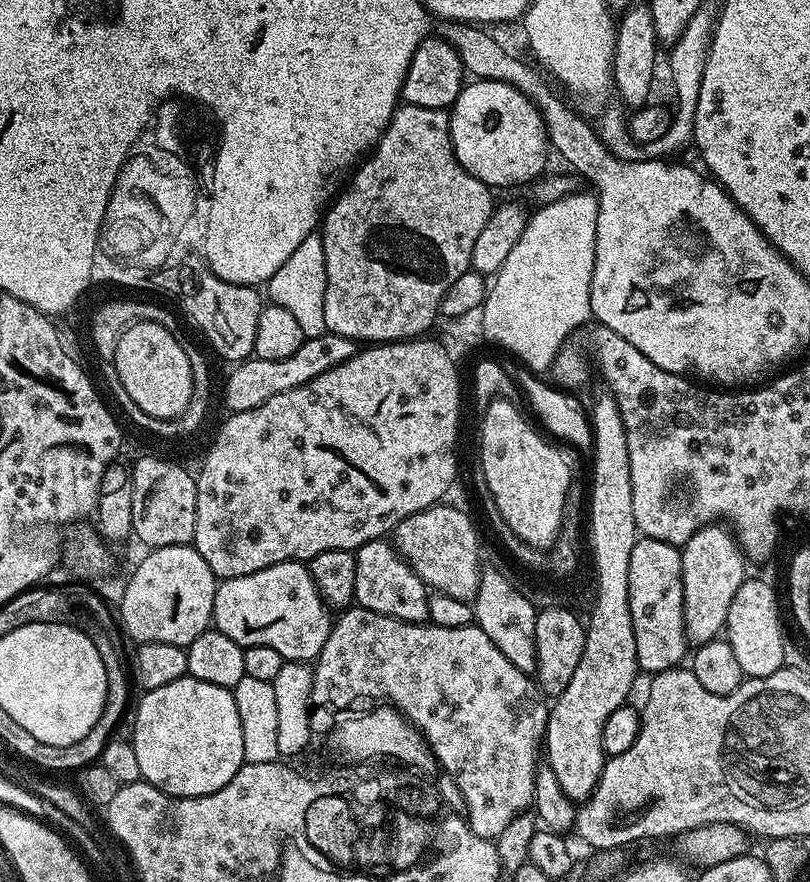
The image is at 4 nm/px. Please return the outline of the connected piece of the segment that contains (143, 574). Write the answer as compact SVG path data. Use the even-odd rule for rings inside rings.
M179 544L178 546L166 546L165 548L153 548L140 560L140 565L132 572L132 577L127 577L127 584L125 586L125 597L122 598L118 605L120 611L120 618L118 620L121 624L124 623L124 628L133 636L133 641L136 642L170 642L170 646L178 646L179 648L187 648L189 644L194 642L194 638L198 638L202 633L209 631L212 624L212 611L214 610L214 594L216 593L216 585L218 578L210 570L210 566L206 566L206 558L202 558L202 554L198 554L198 550L194 546L187 544Z

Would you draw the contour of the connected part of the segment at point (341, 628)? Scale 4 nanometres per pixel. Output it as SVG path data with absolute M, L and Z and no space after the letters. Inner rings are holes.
M349 606L335 617L330 638L326 638L326 646L322 646L320 655L314 661L312 669L313 688L311 696L311 724L313 733L320 734L320 731L328 724L328 712L324 708L336 708L344 700L344 684L356 696L373 696L374 699L387 702L393 708L399 708L408 720L424 735L424 741L432 747L432 753L436 756L437 765L447 775L453 777L458 784L458 789L462 792L464 799L464 809L468 827L474 834L485 838L494 838L510 826L510 822L515 816L522 812L529 811L532 795L534 794L534 778L536 769L542 760L542 745L544 743L544 731L548 725L548 709L545 697L542 695L535 679L529 673L518 670L490 638L475 623L466 626L438 626L431 622L423 624L410 624L406 620L390 618L386 614L378 614L369 608L359 606Z

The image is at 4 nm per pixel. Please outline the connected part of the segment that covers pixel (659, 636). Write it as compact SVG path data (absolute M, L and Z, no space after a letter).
M640 538L630 554L630 618L634 622L636 657L644 674L679 668L690 652L684 629L680 553L675 544Z

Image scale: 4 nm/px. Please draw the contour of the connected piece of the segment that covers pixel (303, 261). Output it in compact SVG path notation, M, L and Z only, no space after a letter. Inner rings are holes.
M323 235L308 236L306 242L302 242L302 246L298 246L298 250L294 250L294 254L290 254L290 258L286 258L286 262L278 266L278 270L274 270L274 274L266 282L267 288L267 299L282 306L284 310L290 310L305 338L322 335L326 330L326 250Z

